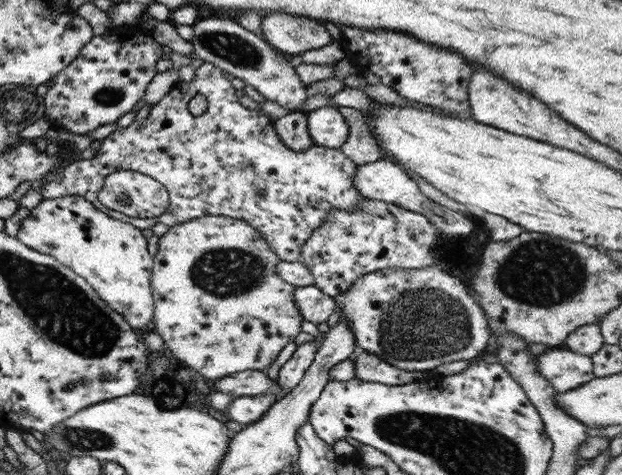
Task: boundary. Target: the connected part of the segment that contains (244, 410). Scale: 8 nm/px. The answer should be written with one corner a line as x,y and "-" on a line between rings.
258,394
258,396
236,397
232,400
223,412
230,420
240,424
252,424
260,420
268,407
276,401
274,394

